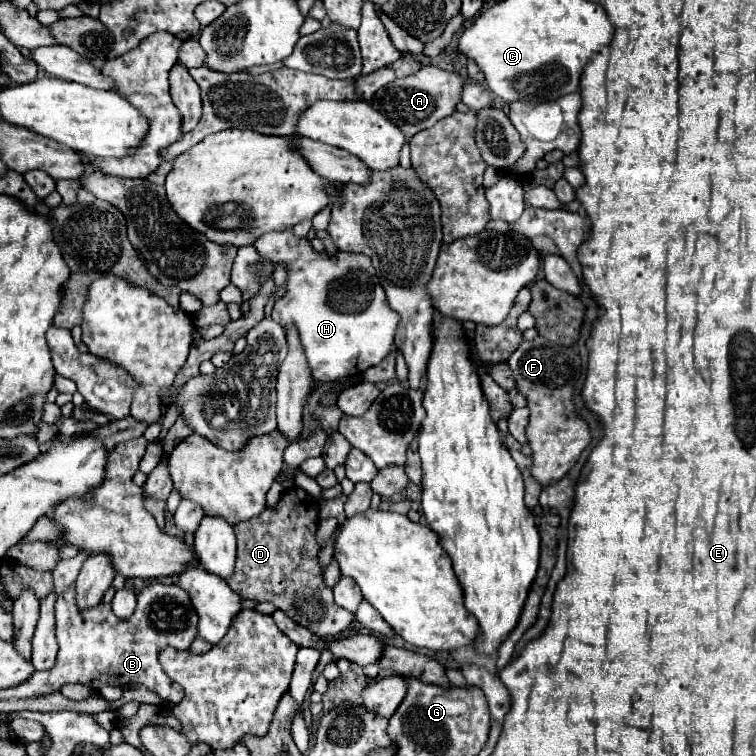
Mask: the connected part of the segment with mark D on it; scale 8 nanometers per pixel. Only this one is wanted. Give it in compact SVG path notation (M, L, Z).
M289 487L275 507L267 507L257 519L233 527L237 535L237 563L227 583L243 599L269 601L297 625L325 639L347 629L355 617L335 605L333 591L323 583L323 571L317 563L317 525L317 501L303 489Z

